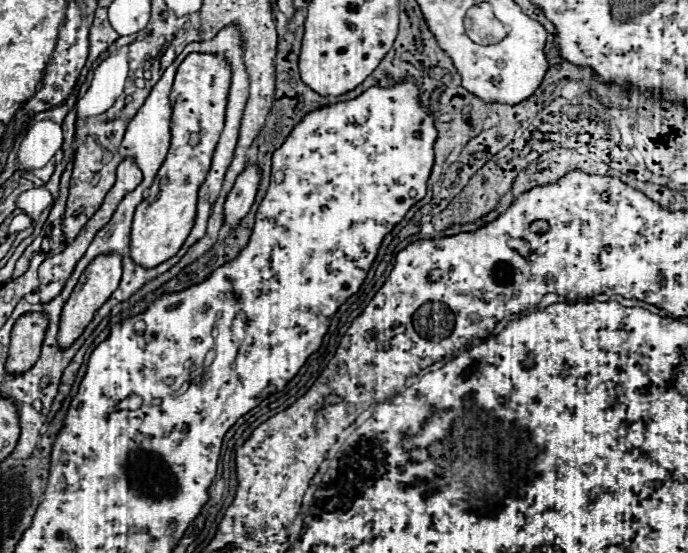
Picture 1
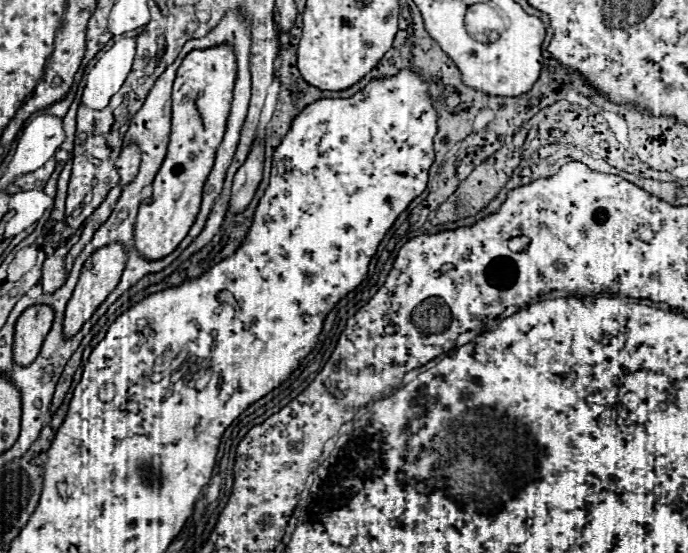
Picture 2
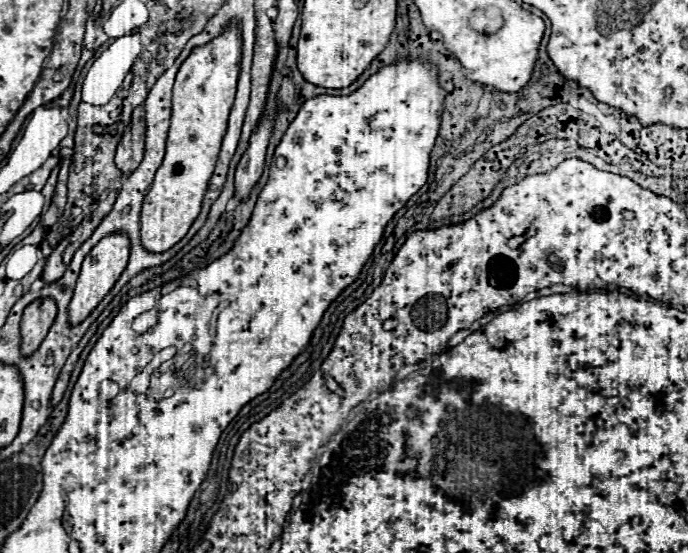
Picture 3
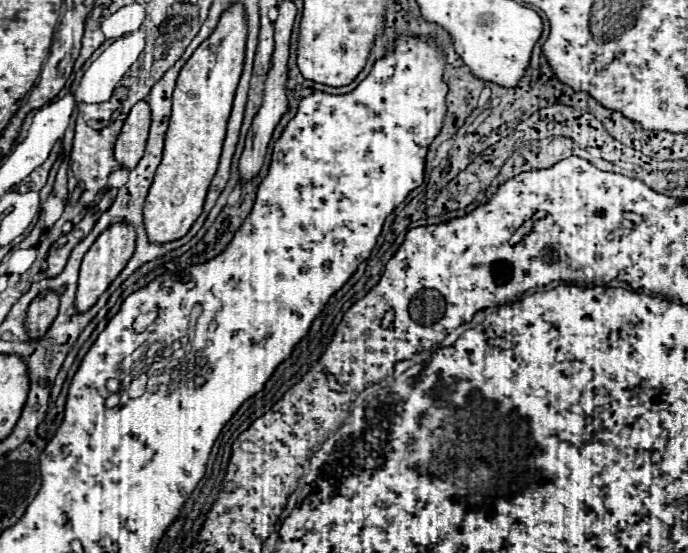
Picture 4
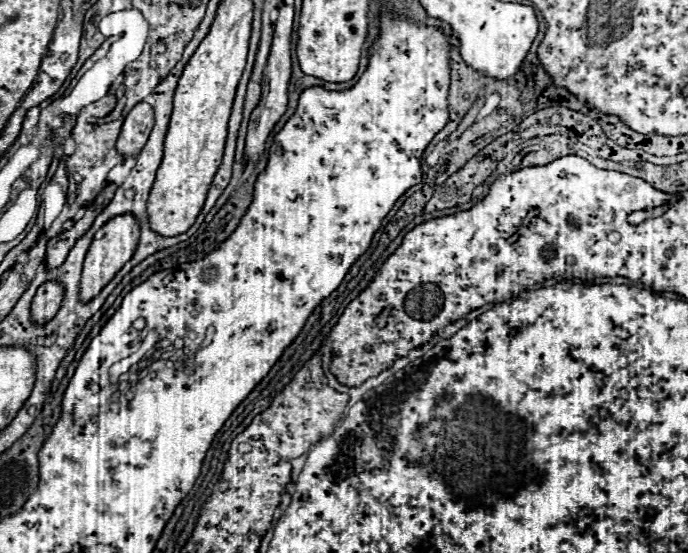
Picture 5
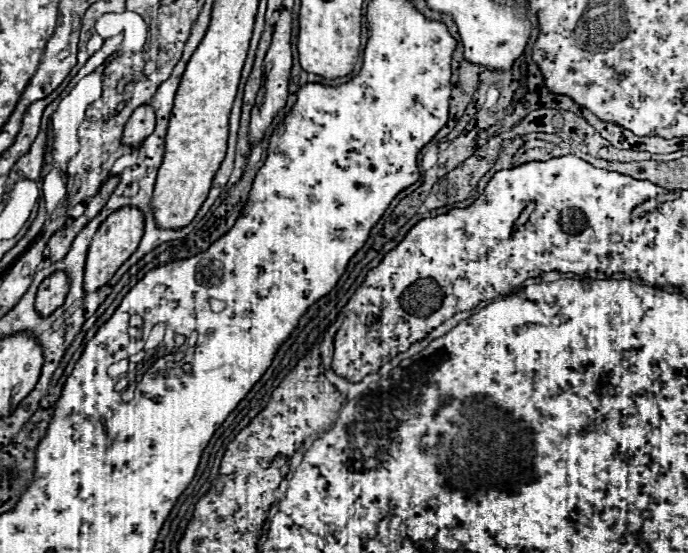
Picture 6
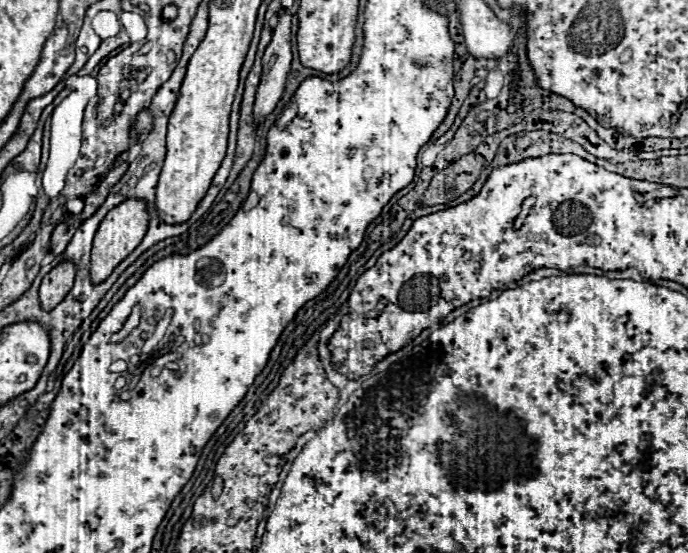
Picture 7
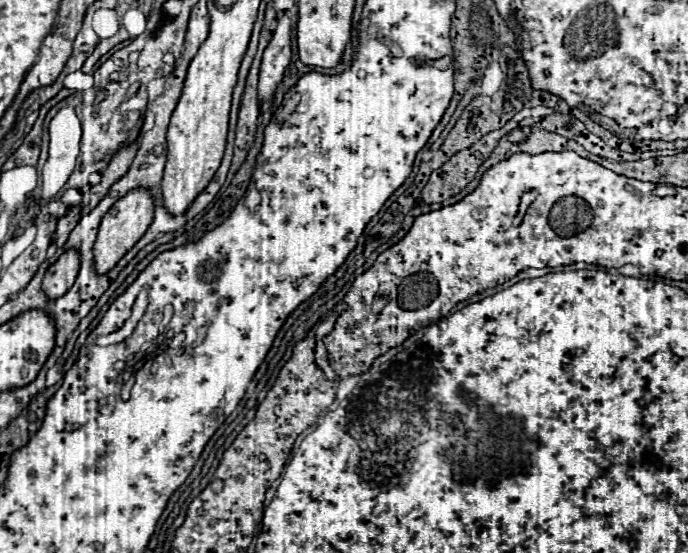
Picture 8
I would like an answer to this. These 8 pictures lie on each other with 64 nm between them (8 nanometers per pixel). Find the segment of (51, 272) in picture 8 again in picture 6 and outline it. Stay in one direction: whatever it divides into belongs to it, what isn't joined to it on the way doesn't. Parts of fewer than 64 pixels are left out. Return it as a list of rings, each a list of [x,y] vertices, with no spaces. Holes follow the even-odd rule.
[[[56,272],[52,276],[48,276],[36,294],[36,312],[40,316],[50,316],[50,312],[54,312],[54,308],[60,308],[64,304],[66,292],[70,288],[70,280],[64,272]]]

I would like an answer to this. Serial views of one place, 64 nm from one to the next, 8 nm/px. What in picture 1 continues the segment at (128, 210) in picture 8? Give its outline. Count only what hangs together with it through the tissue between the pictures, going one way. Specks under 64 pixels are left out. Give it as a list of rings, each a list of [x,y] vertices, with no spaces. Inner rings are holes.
[[[108,254],[108,256],[98,256],[96,260],[90,262],[90,266],[84,270],[84,274],[80,276],[74,292],[70,294],[70,298],[66,300],[64,308],[62,308],[62,316],[60,316],[60,328],[58,328],[58,348],[66,350],[70,348],[70,344],[74,344],[74,340],[84,332],[86,324],[90,324],[90,320],[94,318],[94,312],[112,296],[112,292],[118,288],[120,284],[120,276],[122,276],[122,262],[120,256],[116,254]]]

